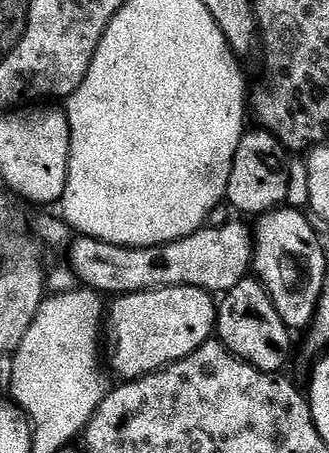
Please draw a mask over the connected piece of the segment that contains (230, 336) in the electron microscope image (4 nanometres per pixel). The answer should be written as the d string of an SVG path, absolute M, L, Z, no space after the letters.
M256 277L245 278L235 288L231 288L220 299L217 307L217 325L215 327L216 337L222 346L226 346L230 354L243 359L247 364L259 368L268 374L276 374L284 371L284 366L289 362L289 353L293 350L294 335L283 324L279 312L275 312L275 304L267 292L267 288L262 282L258 282Z

